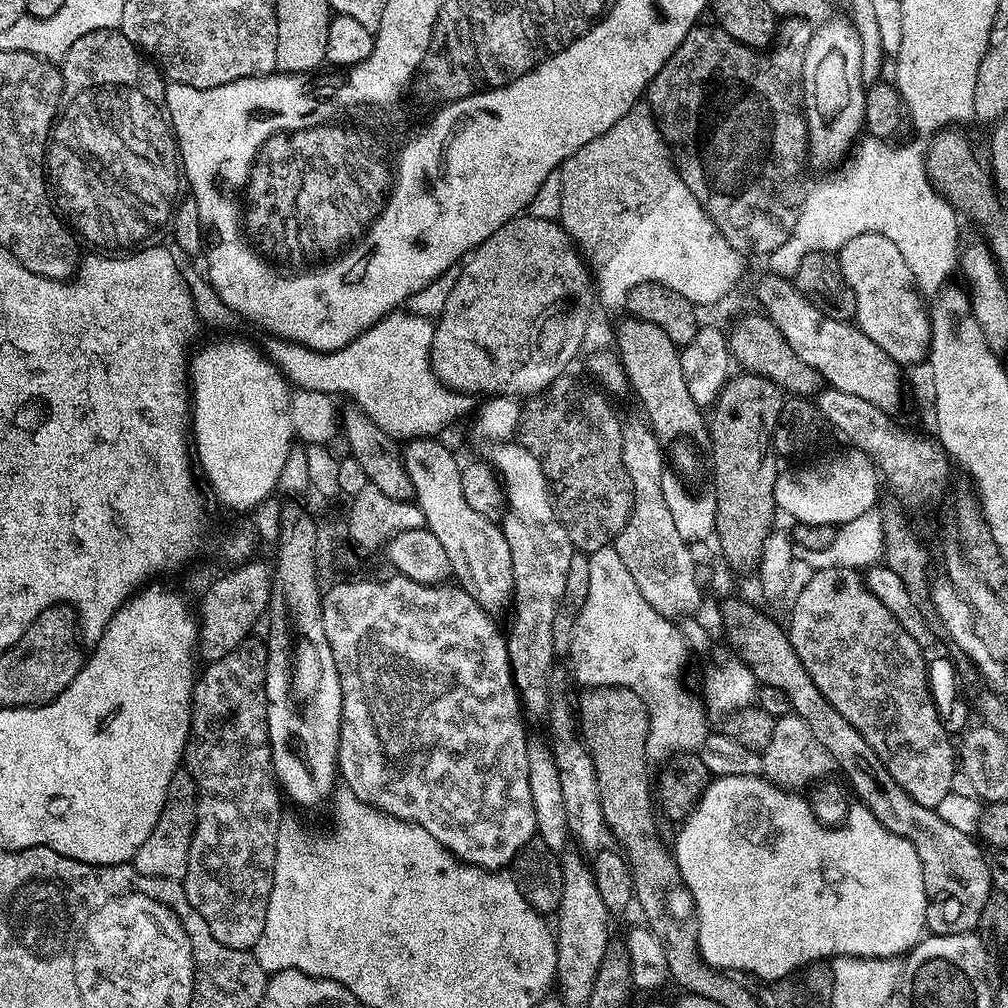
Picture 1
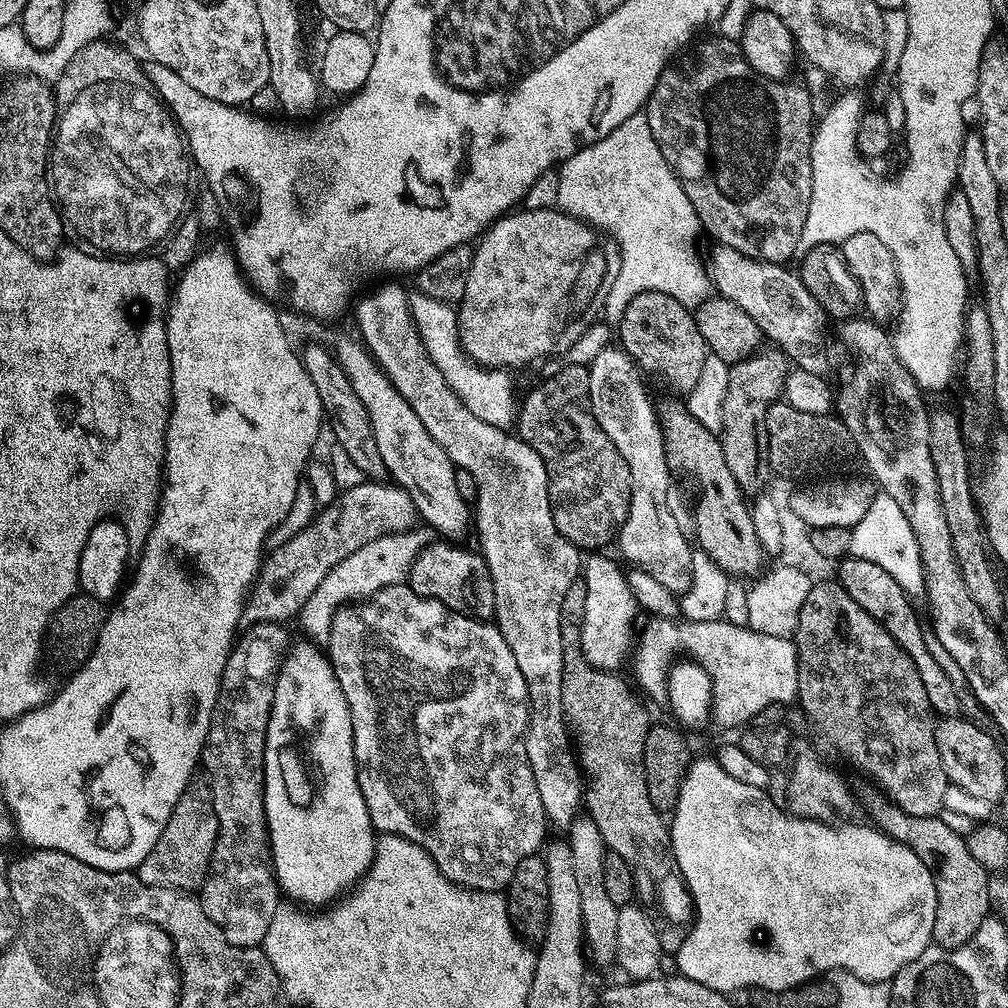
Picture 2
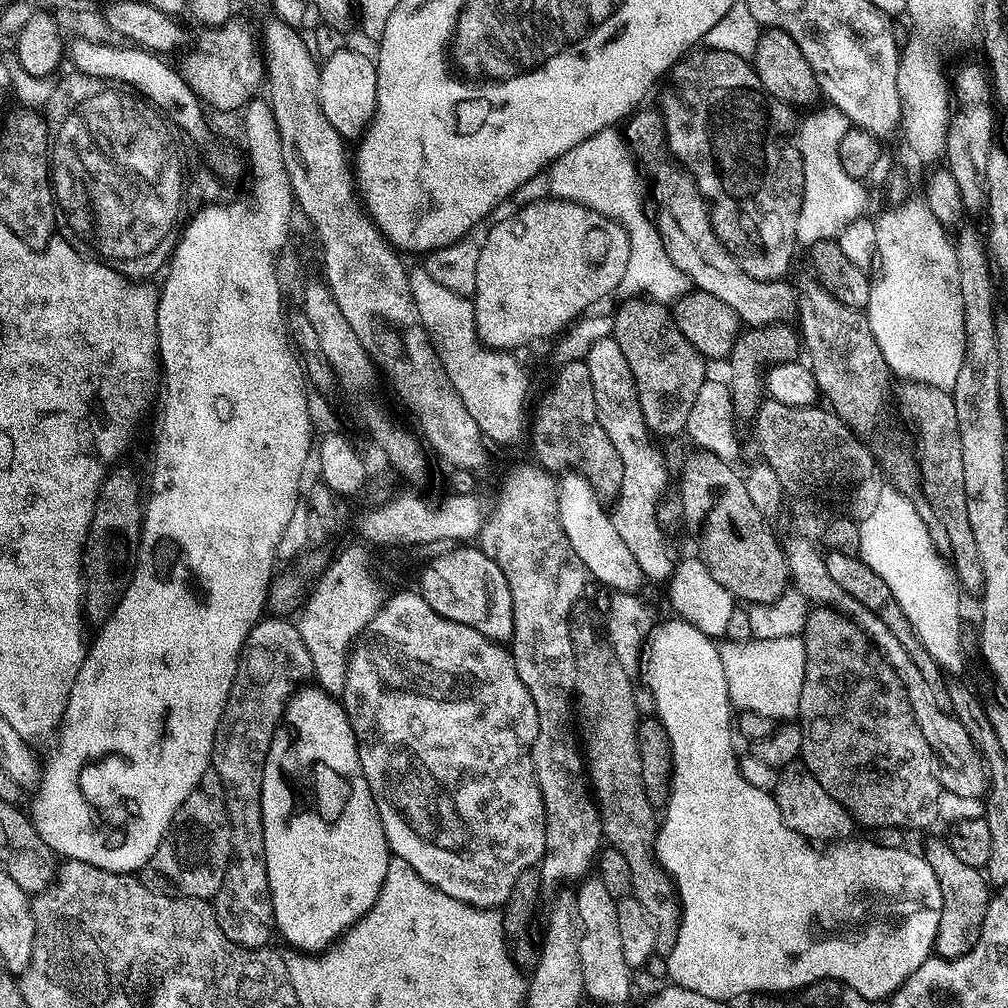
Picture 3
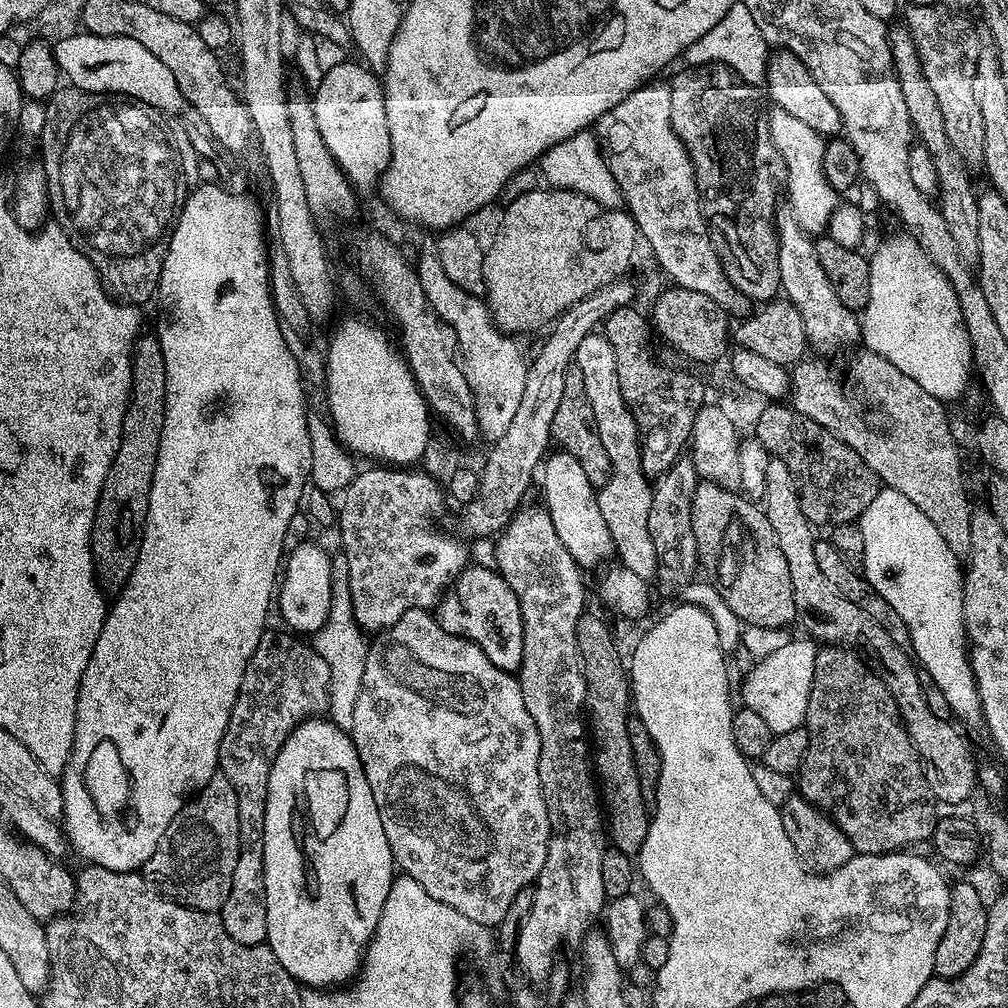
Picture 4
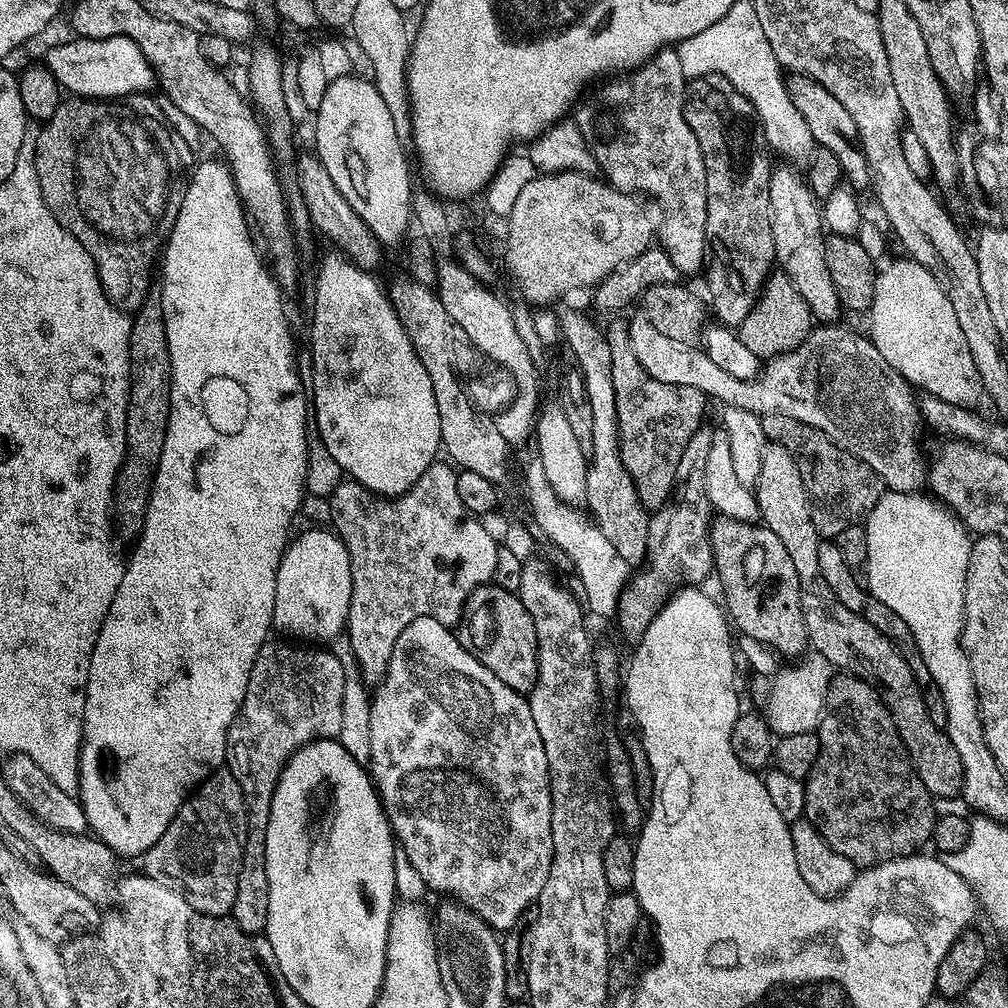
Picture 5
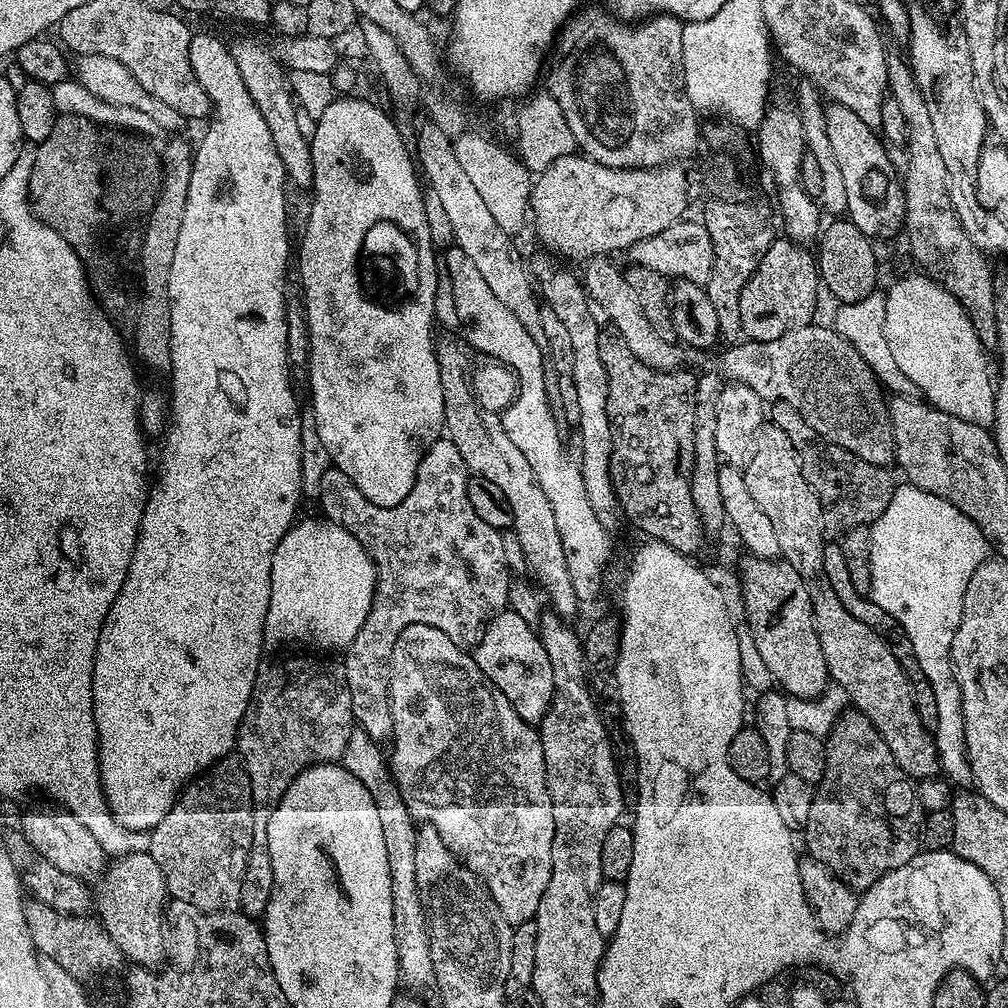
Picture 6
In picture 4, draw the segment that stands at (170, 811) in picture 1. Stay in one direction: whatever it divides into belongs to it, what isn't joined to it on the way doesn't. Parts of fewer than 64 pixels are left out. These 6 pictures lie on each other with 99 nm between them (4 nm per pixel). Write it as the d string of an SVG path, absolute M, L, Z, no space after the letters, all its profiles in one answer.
M217 774L185 800L182 810L174 814L174 822L166 826L166 834L162 834L143 871L153 885L171 894L179 903L211 908L224 899L239 853L238 798L234 795L234 786L230 786L223 774Z

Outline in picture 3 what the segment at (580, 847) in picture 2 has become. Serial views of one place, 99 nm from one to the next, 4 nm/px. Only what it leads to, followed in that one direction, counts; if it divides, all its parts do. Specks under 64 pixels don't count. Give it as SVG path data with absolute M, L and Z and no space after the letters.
M588 874L579 881L575 889L576 918L580 934L580 965L584 990L589 997L593 996L602 1004L620 1004L632 992L632 969L622 955L622 933L618 930L618 906L616 899L602 886L600 877Z

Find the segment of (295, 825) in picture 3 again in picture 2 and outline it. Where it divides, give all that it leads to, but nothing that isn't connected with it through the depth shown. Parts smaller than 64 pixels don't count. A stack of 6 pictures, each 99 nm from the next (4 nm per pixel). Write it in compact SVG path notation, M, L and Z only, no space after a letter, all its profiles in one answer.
M296 644L287 649L284 653L283 660L280 661L280 671L276 673L276 685L274 686L274 702L272 703L272 713L268 719L268 733L266 734L266 750L264 751L264 809L266 810L266 818L268 819L268 840L272 843L272 868L276 872L276 883L285 897L290 896L291 901L304 902L300 900L306 900L307 905L310 906L324 906L330 901L333 901L340 893L343 893L346 889L349 889L352 885L355 885L359 881L360 877L367 872L369 865L372 864L373 857L376 856L376 842L378 839L377 833L372 826L372 819L370 814L366 810L366 798L362 798L362 790L358 786L358 774L356 773L356 759L354 758L354 734L352 733L352 719L350 718L350 710L348 709L348 703L346 702L346 694L342 694L342 686L338 686L338 678L334 674L332 664L329 662L327 655L323 651L320 652L312 644Z

